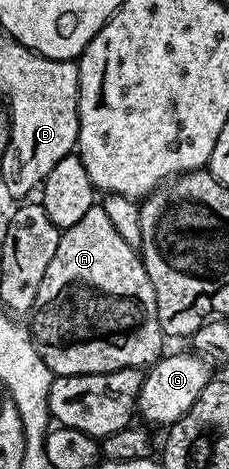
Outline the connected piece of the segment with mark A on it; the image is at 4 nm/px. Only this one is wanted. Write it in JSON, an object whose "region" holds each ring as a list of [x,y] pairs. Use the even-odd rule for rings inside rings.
{"region":[[[101,205],[87,209],[75,225],[60,232],[60,237],[59,249],[55,249],[55,257],[51,257],[47,273],[43,273],[43,285],[39,285],[35,305],[27,319],[27,328],[39,357],[50,367],[54,376],[105,374],[128,367],[145,369],[156,363],[163,351],[163,336],[157,320],[155,289],[147,277],[145,260],[138,248],[124,239],[115,225],[111,225],[111,217]],[[72,287],[94,291],[97,295],[87,296],[85,303],[61,303],[61,298]]]}

